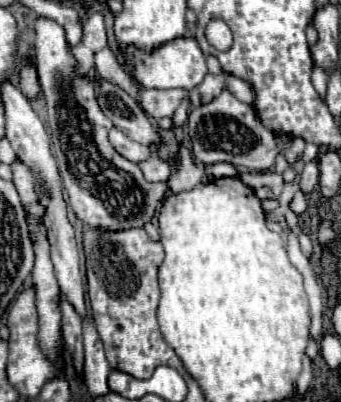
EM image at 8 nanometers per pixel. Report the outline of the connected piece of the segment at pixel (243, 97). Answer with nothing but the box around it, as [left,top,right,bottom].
[226,75,256,105]

